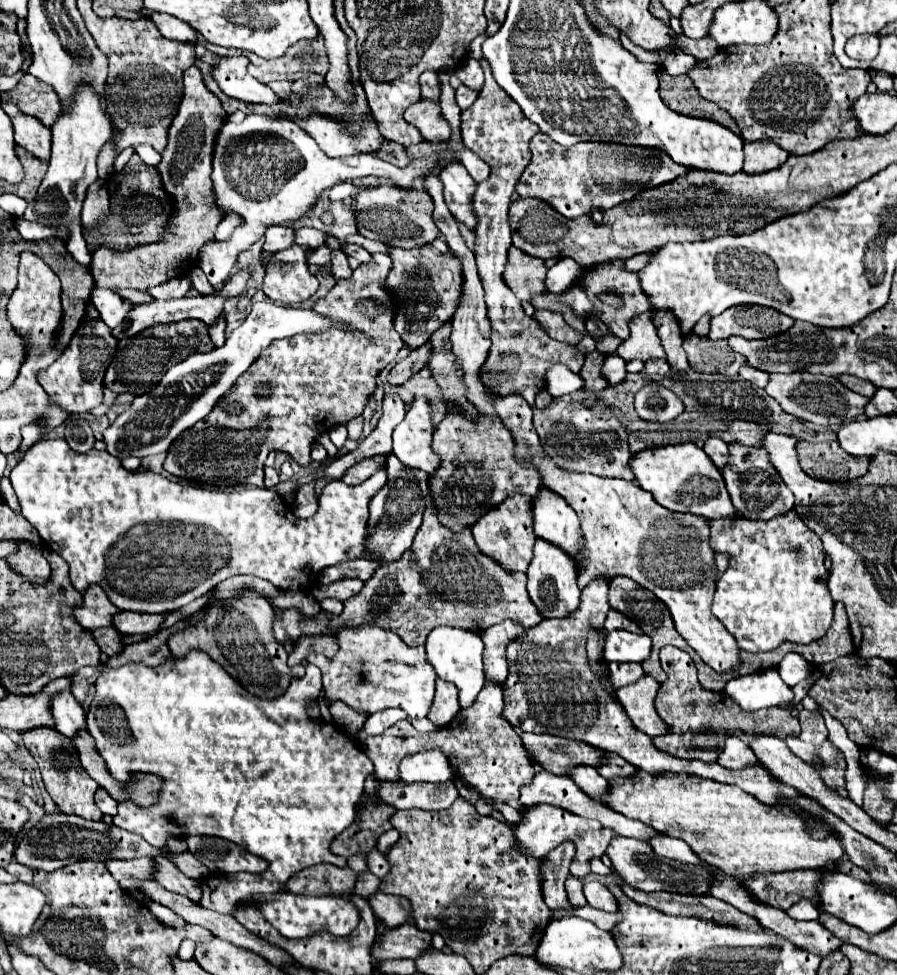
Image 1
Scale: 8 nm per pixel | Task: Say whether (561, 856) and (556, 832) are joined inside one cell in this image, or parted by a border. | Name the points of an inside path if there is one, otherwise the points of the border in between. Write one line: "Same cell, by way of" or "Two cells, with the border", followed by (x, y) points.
Two cells, with the border (541, 859), (556, 847), (562, 846), (562, 843), (572, 842), (575, 845), (575, 855), (569, 868), (570, 873)

